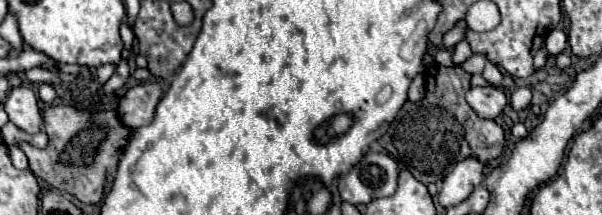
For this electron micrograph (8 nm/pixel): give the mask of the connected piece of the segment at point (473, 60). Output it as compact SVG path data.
M473 54L465 64L463 68L469 72L469 74L481 74L483 68L487 64L487 56L485 54Z

